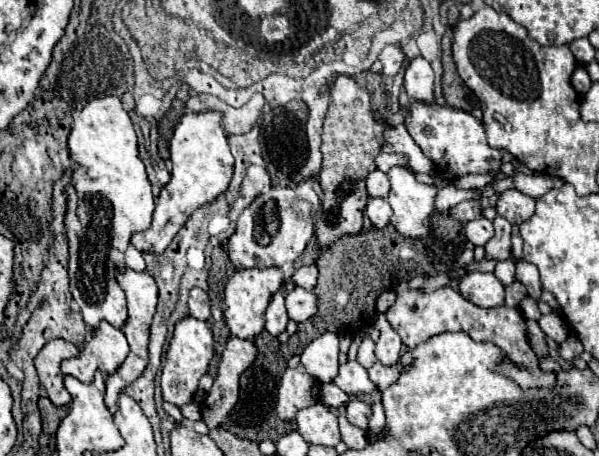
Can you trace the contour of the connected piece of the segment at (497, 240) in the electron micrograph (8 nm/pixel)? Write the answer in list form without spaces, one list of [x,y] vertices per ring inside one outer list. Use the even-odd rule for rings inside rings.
[[[495,215],[493,227],[495,227],[495,235],[485,245],[487,257],[493,257],[497,261],[509,259],[511,256],[513,259],[521,259],[523,256],[523,239],[520,235],[512,235],[511,238],[511,223],[505,217]]]

